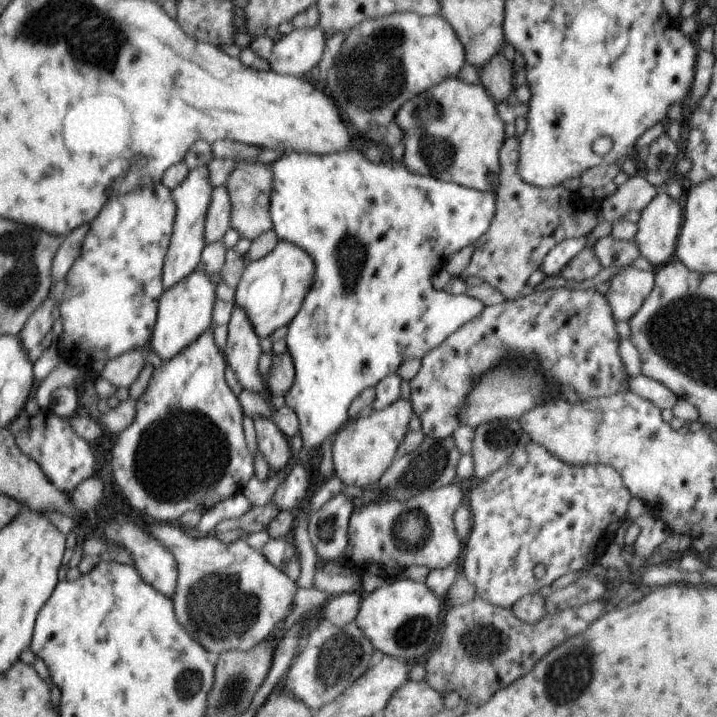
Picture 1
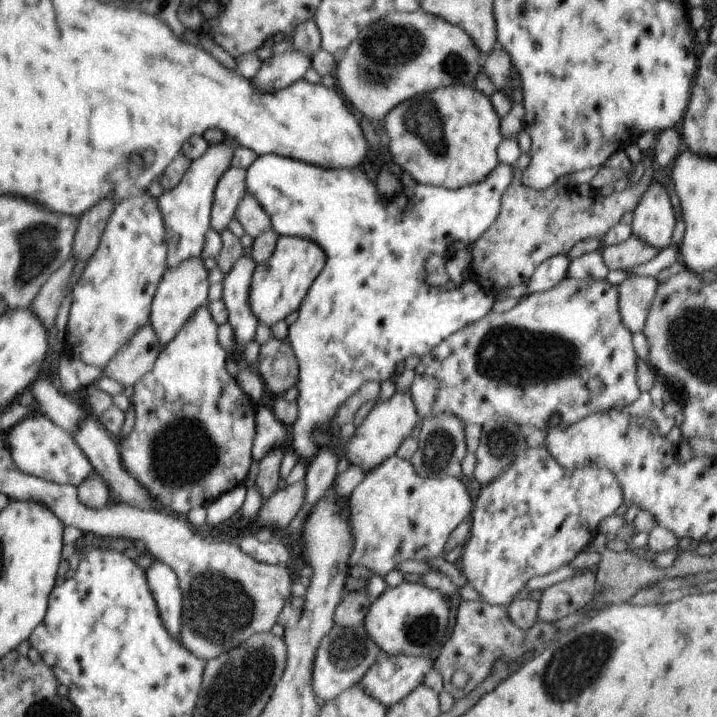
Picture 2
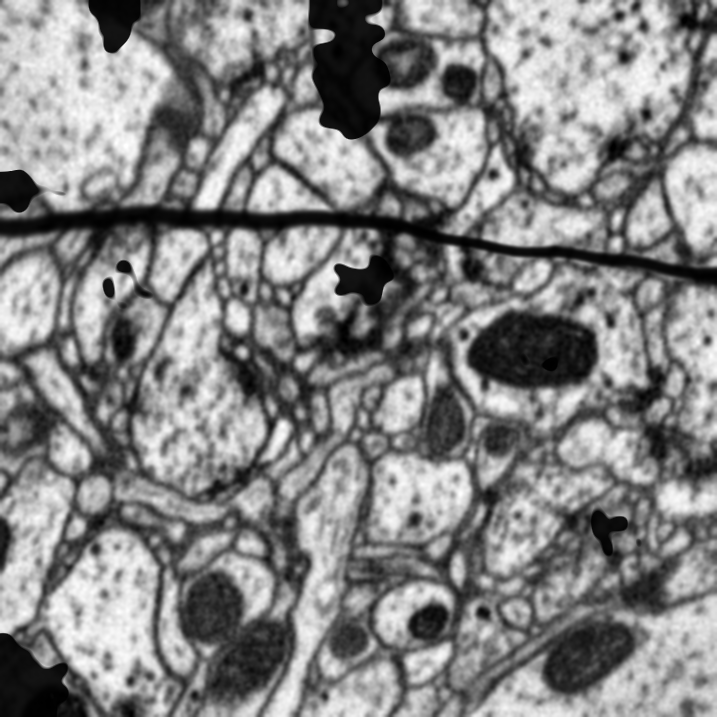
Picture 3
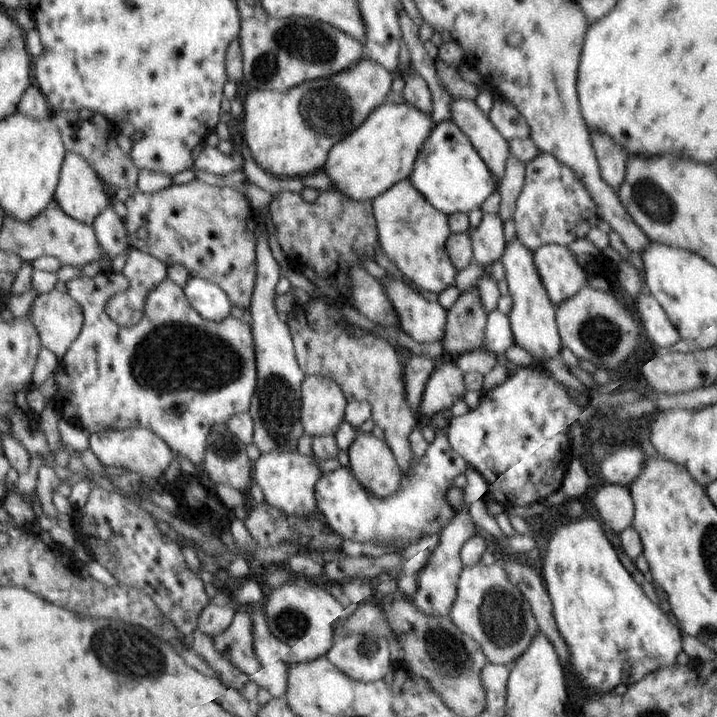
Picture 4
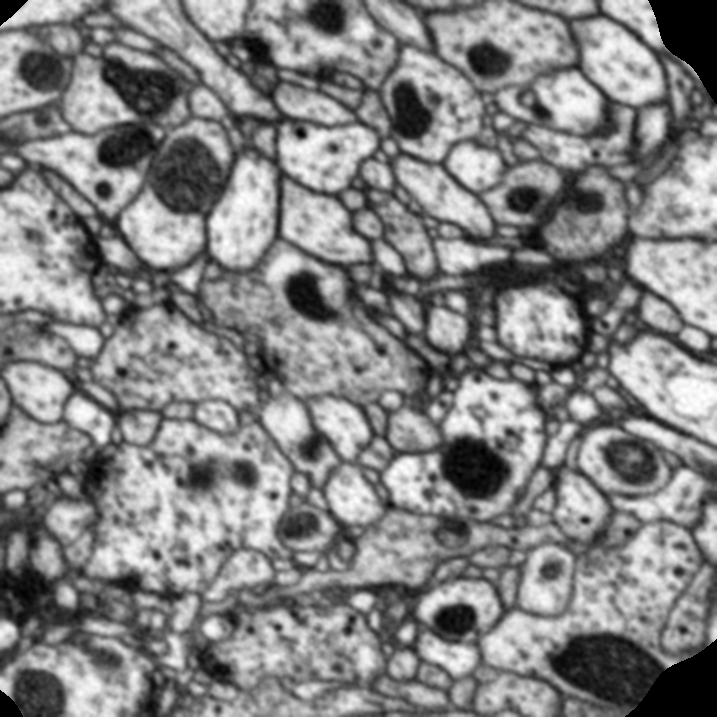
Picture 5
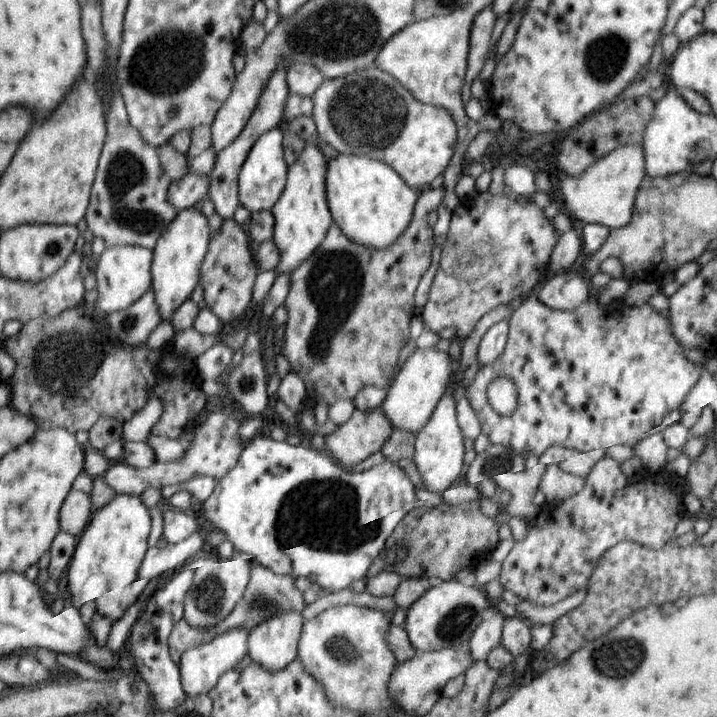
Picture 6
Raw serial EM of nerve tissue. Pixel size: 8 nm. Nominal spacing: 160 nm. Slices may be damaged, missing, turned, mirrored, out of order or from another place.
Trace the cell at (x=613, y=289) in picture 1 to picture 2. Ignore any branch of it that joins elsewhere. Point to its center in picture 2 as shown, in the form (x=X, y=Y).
(x=636, y=295)

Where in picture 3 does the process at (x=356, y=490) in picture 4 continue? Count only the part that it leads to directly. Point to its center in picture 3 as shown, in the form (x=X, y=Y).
(x=282, y=431)

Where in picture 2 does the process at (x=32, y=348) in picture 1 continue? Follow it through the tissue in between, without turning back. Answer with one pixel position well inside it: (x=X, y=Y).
(x=46, y=305)

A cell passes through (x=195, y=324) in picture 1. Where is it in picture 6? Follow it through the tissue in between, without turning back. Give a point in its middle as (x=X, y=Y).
(x=124, y=274)

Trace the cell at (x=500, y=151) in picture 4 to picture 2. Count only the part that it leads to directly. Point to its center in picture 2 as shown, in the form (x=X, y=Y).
(x=230, y=191)

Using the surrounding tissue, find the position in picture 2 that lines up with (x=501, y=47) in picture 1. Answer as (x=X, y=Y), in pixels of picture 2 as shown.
(x=501, y=47)

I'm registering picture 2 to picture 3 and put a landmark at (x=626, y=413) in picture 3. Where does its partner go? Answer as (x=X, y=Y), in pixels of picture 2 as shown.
(x=625, y=423)

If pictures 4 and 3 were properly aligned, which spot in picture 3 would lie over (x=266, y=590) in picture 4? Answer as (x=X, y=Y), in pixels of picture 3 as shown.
(x=459, y=587)

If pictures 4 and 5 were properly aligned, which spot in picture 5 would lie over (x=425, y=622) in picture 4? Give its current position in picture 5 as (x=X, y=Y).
(x=573, y=520)

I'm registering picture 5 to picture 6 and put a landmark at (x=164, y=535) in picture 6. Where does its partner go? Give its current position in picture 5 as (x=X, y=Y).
(x=608, y=387)

